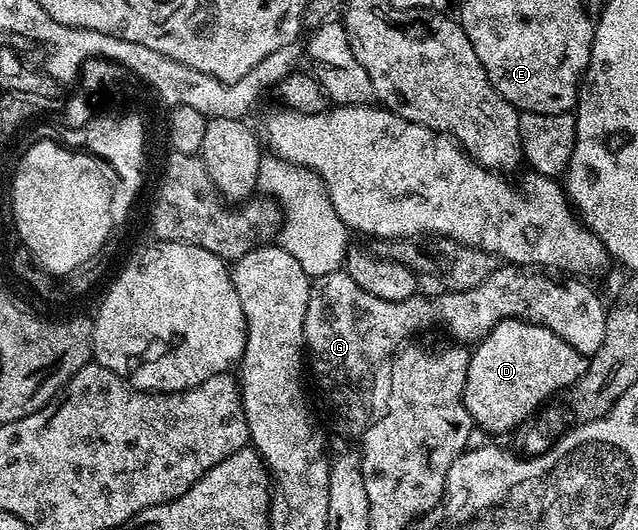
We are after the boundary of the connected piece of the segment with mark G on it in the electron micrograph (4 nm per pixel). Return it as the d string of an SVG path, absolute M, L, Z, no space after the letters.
M502 265L483 283L470 289L443 290L442 295L430 300L422 293L415 293L404 301L384 301L372 297L372 293L364 293L344 269L315 278L308 297L308 313L304 313L304 347L331 425L342 435L361 436L372 419L366 408L370 370L377 363L385 364L429 323L442 323L443 329L454 338L451 340L474 345L500 321L519 319L546 327L556 337L568 341L576 353L594 355L604 345L608 307L586 283L589 282L578 277L555 277L538 269Z

